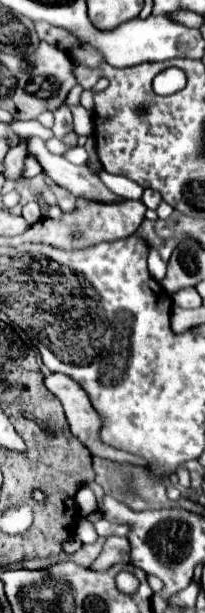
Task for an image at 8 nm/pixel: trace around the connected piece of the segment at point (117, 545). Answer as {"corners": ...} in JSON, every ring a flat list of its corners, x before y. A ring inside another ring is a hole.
{"corners":[[110,536,102,548,102,554,94,560,94,564,90,566,92,570,106,570,112,564,118,562,128,562,130,558,130,544,128,538,118,538,118,536]]}

